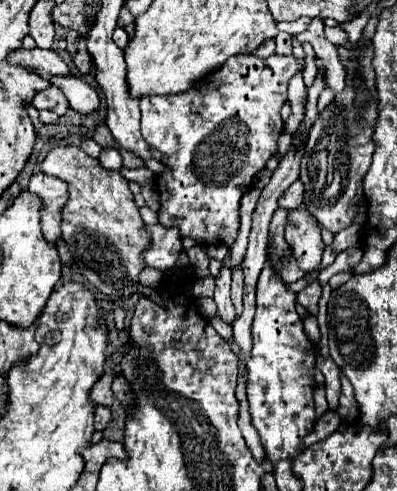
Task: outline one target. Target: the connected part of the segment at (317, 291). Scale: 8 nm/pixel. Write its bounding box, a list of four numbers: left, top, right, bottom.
[298,280,322,315]

